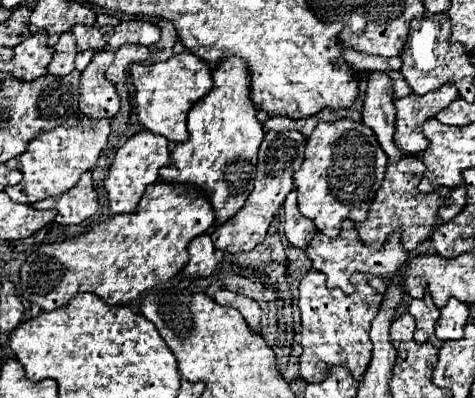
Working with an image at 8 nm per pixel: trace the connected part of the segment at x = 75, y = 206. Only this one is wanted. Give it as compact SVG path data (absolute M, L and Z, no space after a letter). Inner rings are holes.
M85 172L79 182L61 194L59 198L47 198L43 202L33 204L39 210L49 210L55 208L57 216L55 222L59 224L79 224L85 218L93 216L97 212L97 194L93 190L93 180L91 172Z

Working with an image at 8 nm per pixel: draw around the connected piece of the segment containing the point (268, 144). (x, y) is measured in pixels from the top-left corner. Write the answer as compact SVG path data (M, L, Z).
M283 130L283 132L267 132L261 148L259 148L259 162L257 162L257 174L255 174L255 188L249 194L245 206L231 216L231 220L217 224L211 230L211 240L215 248L223 252L245 252L253 250L257 244L265 240L267 228L275 216L275 210L285 202L287 194L293 190L293 174L301 168L303 162L303 150L305 150L305 138L297 130Z

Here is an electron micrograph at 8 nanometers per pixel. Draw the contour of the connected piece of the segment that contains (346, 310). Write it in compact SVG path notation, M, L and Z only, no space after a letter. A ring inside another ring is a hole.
M311 270L305 274L299 286L299 310L301 310L301 376L305 382L321 382L329 374L331 366L345 366L355 380L363 380L363 374L371 360L371 340L369 328L379 304L383 300L383 292L387 284L379 276L357 272L351 276L351 284L355 286L353 294L343 294L339 288L325 286L325 274Z

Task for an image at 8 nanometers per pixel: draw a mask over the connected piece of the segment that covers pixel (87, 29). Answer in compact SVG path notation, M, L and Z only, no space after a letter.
M75 26L75 28L71 28L71 32L77 38L77 50L79 52L105 48L103 28L97 28L97 26Z

